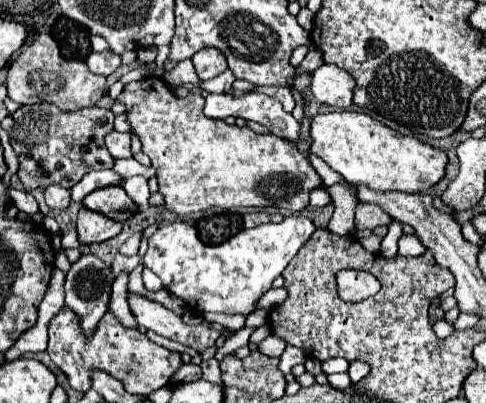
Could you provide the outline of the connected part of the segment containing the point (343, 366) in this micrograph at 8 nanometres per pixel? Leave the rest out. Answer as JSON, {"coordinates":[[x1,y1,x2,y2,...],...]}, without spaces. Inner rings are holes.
{"coordinates":[[340,357,328,359,328,361,322,363,322,369,324,369,328,375,330,375,330,373,348,373,348,367,350,367,350,363,348,363,346,359,340,359]]}

